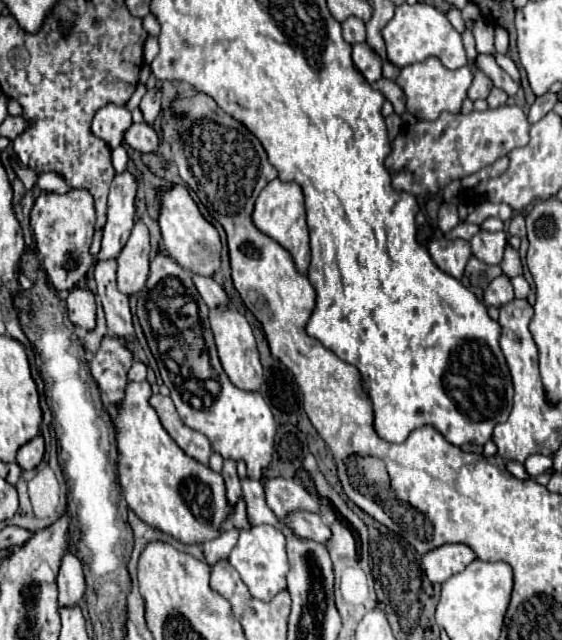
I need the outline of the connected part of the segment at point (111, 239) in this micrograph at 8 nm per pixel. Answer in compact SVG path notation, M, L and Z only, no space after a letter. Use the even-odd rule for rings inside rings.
M126 170L118 174L110 184L108 196L108 222L104 226L102 250L98 260L116 258L130 236L134 226L134 200L136 200L136 178Z

